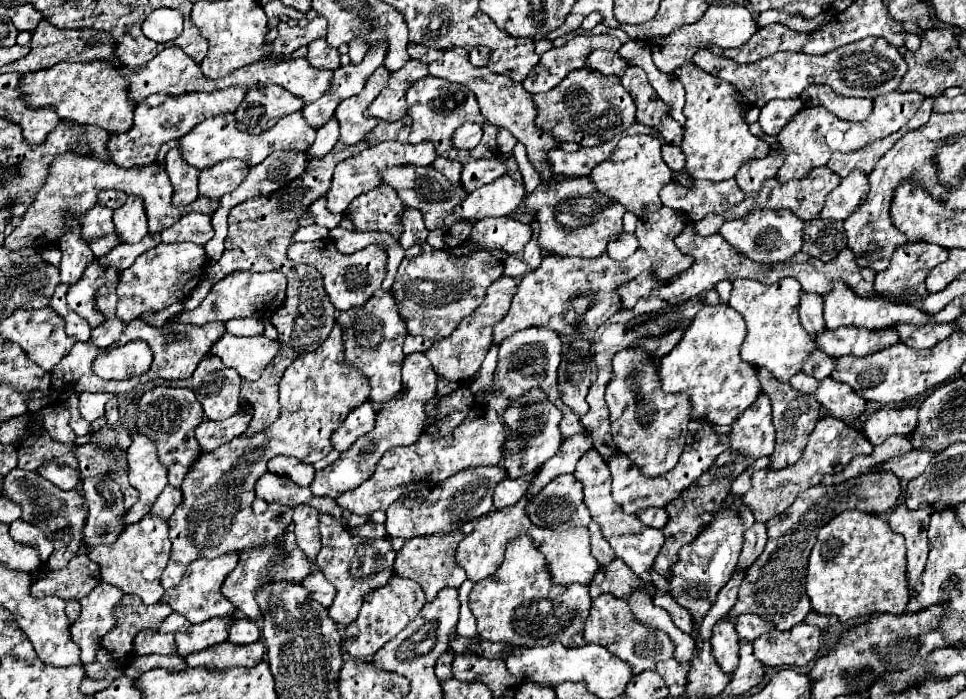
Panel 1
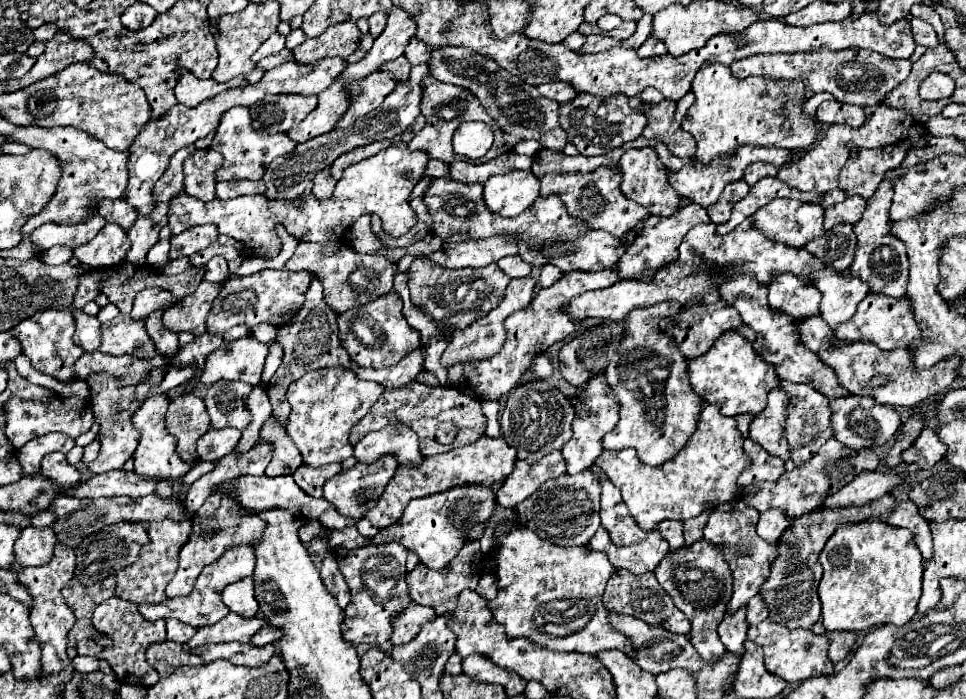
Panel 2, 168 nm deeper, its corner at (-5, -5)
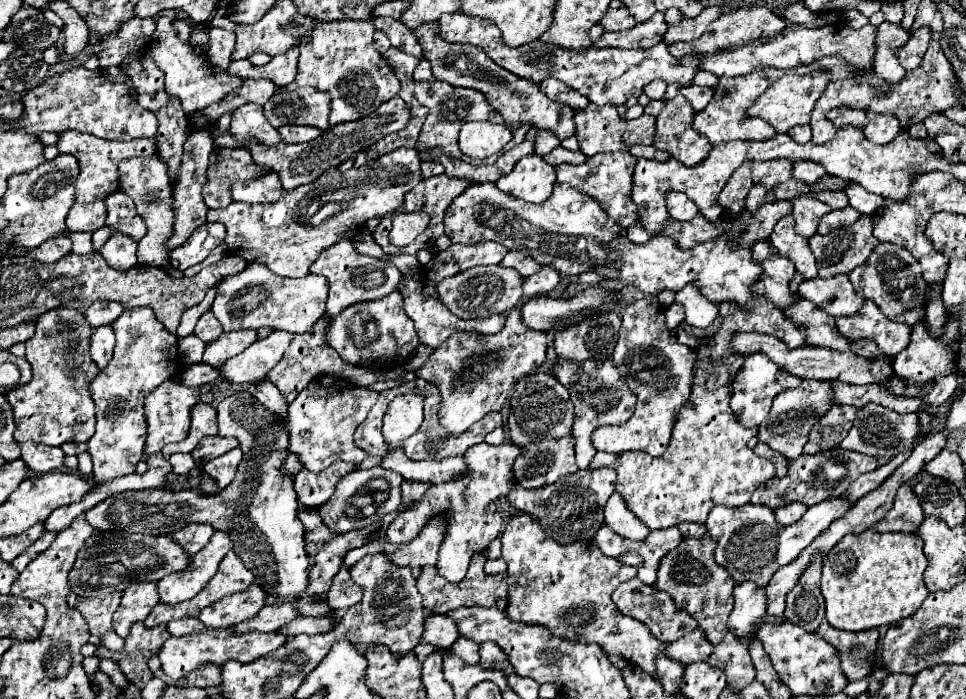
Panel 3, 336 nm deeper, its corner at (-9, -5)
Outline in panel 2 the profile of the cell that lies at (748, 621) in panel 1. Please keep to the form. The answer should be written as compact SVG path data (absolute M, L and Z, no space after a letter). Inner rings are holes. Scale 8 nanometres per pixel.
M758 594L758 596L754 596L748 602L748 616L746 616L746 620L748 620L750 626L756 626L756 624L760 624L766 618L768 618L768 608L764 604L764 598Z

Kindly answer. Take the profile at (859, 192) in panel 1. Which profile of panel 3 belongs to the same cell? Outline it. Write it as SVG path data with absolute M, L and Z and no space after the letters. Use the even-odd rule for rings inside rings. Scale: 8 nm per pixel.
M846 206L842 210L832 210L832 212L822 216L822 220L818 224L818 232L820 234L830 234L832 230L836 230L840 226L848 226L848 224L856 222L858 218L860 218L860 212L856 212L852 206Z

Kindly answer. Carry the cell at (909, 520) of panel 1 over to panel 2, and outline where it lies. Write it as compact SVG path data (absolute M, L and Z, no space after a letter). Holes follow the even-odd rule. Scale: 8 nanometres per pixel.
M904 500L898 502L896 508L892 510L890 518L888 518L890 526L902 526L914 532L916 536L916 544L924 556L924 560L928 560L928 556L932 554L932 536L930 536L930 526L928 520L924 520L916 508L916 504L912 500Z

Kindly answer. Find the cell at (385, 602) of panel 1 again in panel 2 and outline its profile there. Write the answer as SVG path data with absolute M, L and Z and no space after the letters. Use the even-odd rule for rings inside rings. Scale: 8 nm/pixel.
M410 604L400 616L396 616L396 622L392 622L394 632L392 632L392 644L408 644L426 622L436 620L436 612L428 606L420 604Z

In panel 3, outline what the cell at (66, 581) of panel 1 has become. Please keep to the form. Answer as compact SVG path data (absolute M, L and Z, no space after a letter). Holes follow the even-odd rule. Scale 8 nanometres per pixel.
M112 592L106 598L84 598L70 594L68 604L72 608L78 608L82 616L86 618L90 626L90 634L98 636L102 640L102 646L108 650L120 650L124 646L124 640L114 632L112 628L112 614L118 608L122 598L122 592Z

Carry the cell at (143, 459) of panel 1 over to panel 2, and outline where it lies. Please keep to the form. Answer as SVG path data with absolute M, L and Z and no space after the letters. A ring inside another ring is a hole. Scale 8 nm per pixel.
M166 392L154 394L150 396L138 410L136 416L132 416L132 422L136 424L136 428L140 430L140 444L134 452L134 464L136 464L136 474L140 476L160 476L160 488L156 490L158 496L172 496L172 480L178 480L180 476L184 476L186 472L190 472L190 464L184 462L178 454L176 454L176 438L166 430L166 410L168 410L170 398Z

